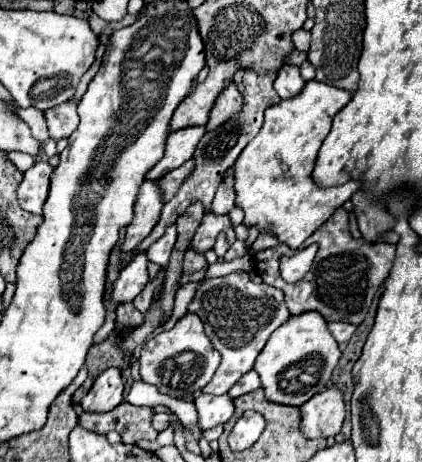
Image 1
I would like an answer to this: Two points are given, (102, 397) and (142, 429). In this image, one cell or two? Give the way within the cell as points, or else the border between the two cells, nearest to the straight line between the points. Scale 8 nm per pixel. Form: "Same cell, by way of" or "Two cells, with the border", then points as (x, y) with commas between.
Two cells, with the border (84, 411), (109, 412), (110, 410), (116, 408), (116, 406), (118, 406), (118, 404), (120, 404), (120, 402), (123, 402), (124, 400)

